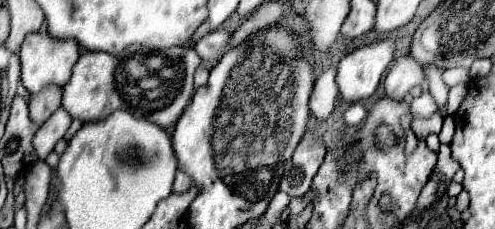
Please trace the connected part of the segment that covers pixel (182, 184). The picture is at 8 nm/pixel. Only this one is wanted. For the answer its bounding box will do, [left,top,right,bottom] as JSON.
[174,171,192,193]

